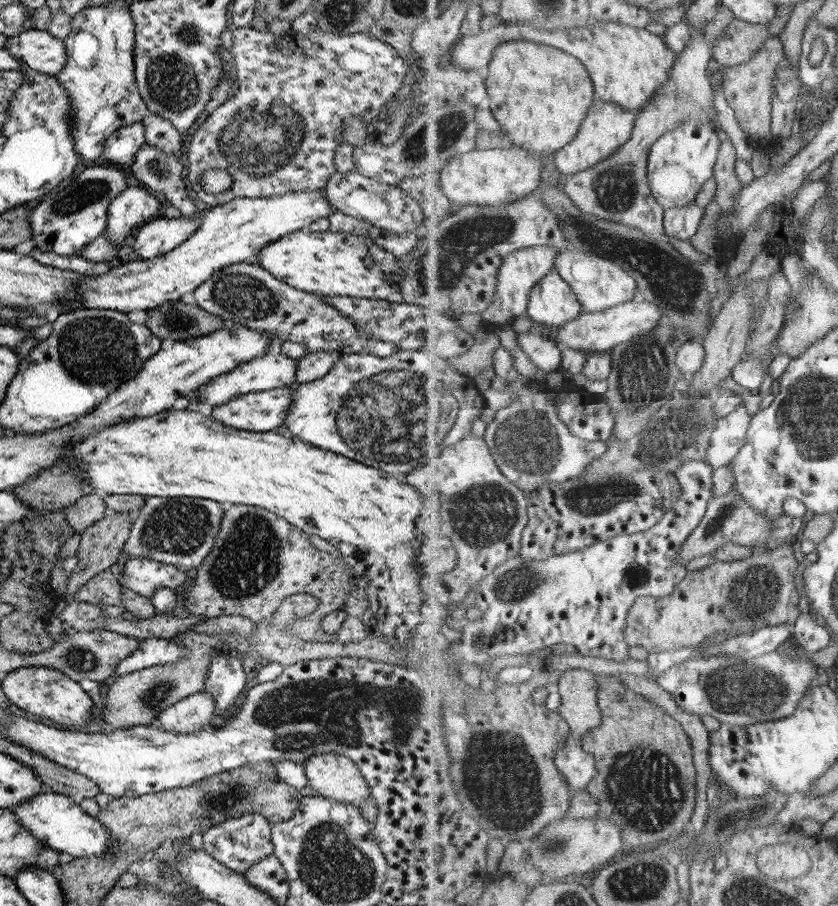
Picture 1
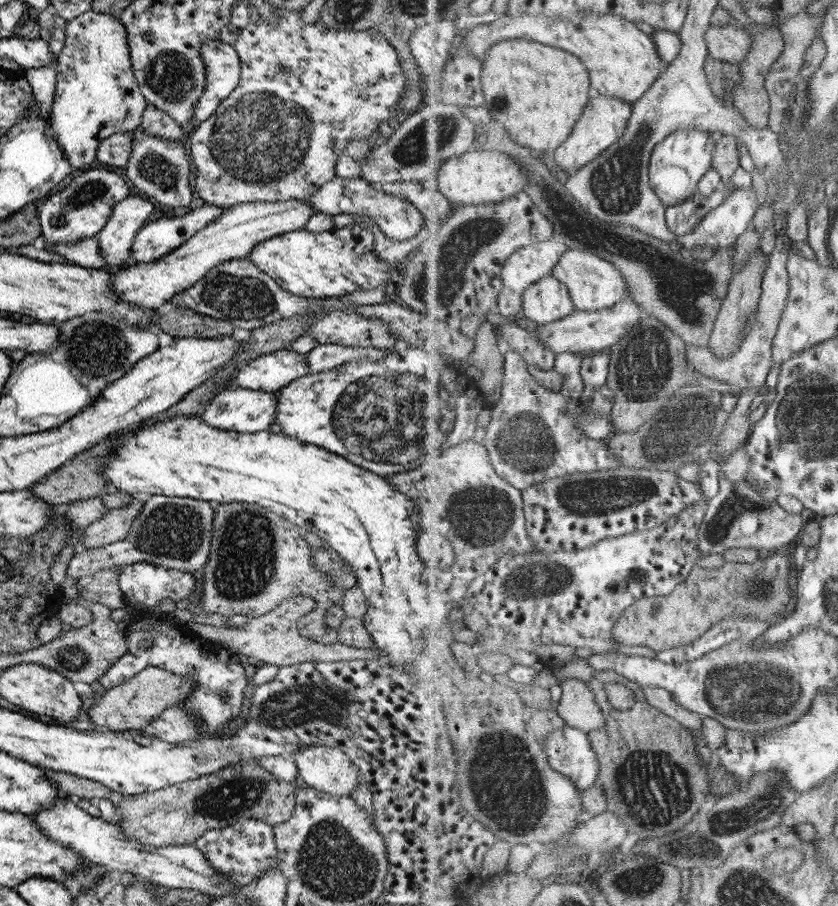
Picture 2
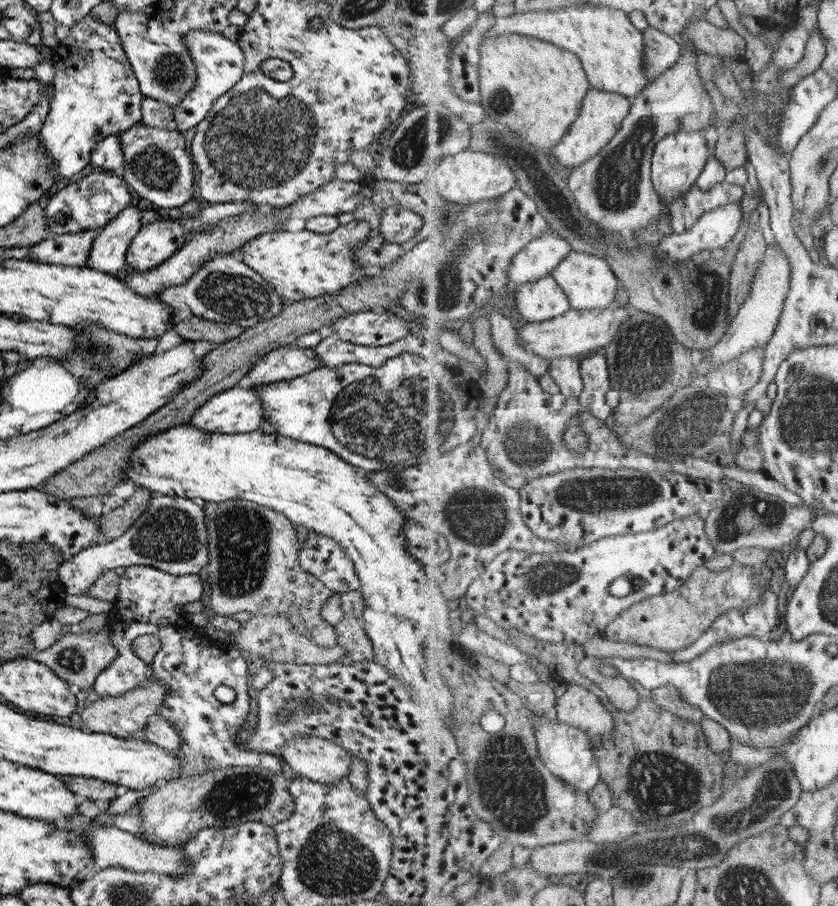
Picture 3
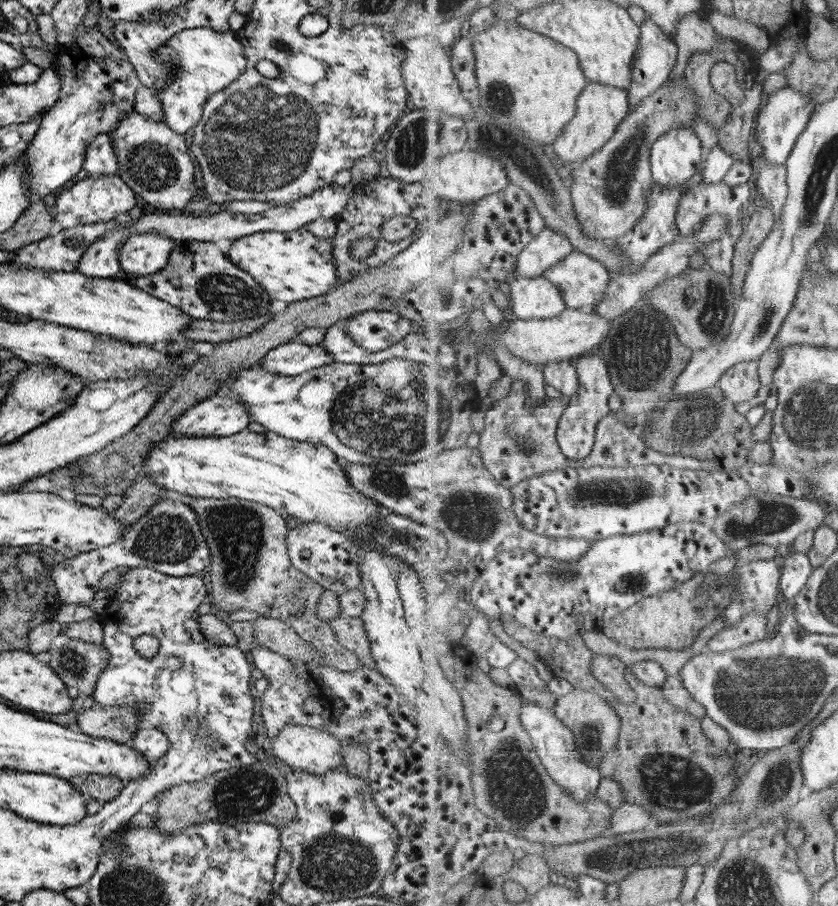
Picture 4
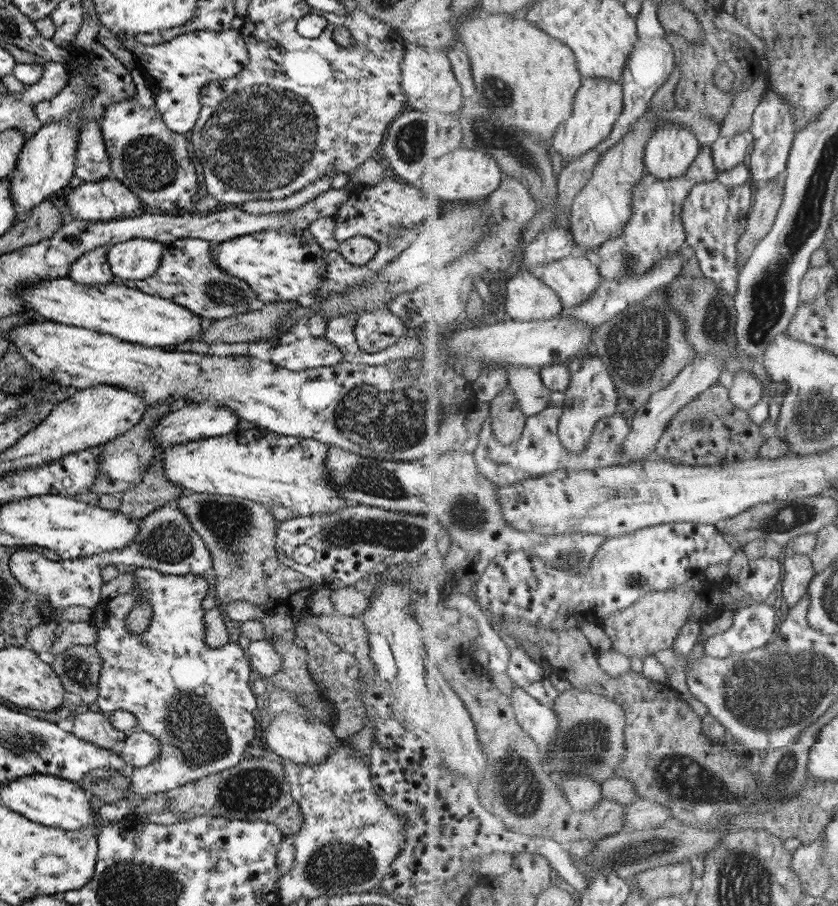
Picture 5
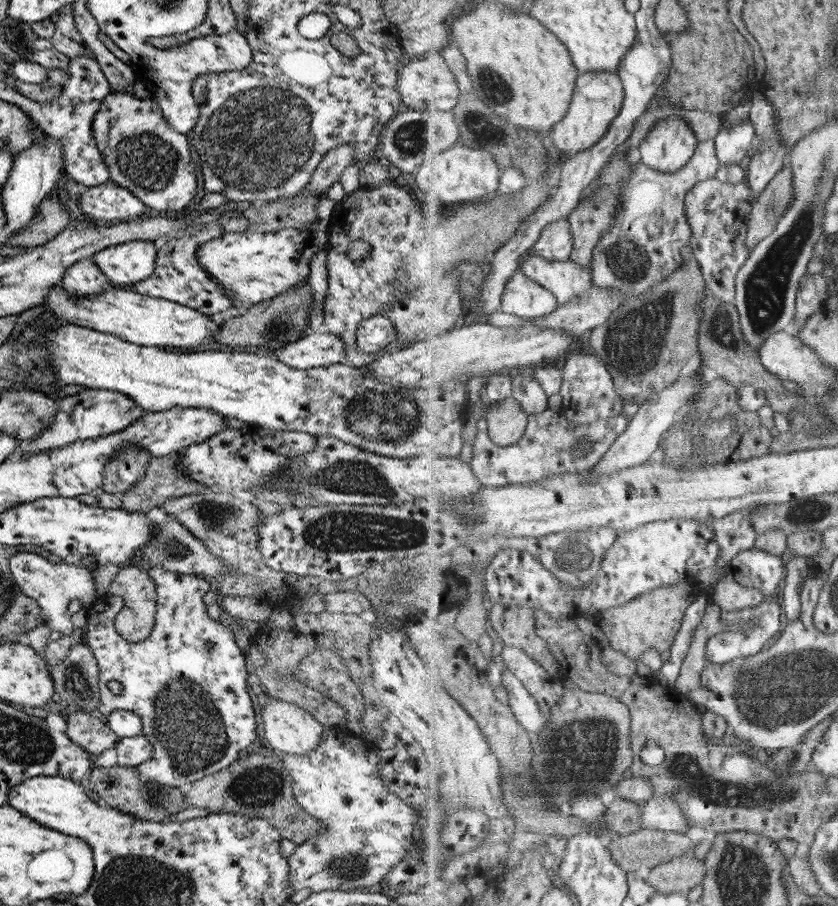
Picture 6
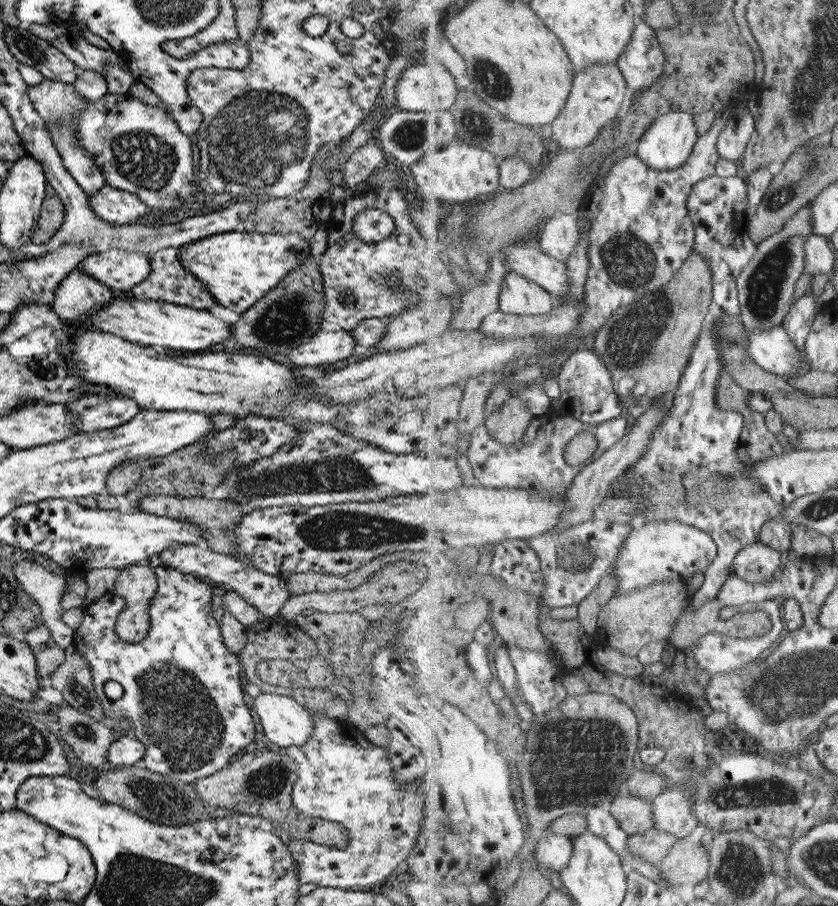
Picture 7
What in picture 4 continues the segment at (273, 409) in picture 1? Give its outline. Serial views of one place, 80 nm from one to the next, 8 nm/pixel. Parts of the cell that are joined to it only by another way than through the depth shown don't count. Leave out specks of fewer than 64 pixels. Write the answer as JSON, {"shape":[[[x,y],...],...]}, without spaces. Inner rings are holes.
{"shape":[[[213,394],[198,403],[195,403],[191,408],[185,409],[171,424],[170,432],[172,434],[187,434],[187,436],[230,436],[236,432],[246,430],[247,424],[252,422],[250,416],[246,413],[243,408],[242,402],[234,396],[234,394]]]}

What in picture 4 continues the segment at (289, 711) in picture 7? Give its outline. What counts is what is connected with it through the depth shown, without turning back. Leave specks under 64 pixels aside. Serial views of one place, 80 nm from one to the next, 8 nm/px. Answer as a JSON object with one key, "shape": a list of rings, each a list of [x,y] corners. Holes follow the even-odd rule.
{"shape":[[[286,722],[283,728],[272,738],[270,745],[276,760],[287,764],[290,769],[323,776],[327,770],[333,770],[335,766],[343,764],[341,754],[339,753],[340,743],[324,730]]]}

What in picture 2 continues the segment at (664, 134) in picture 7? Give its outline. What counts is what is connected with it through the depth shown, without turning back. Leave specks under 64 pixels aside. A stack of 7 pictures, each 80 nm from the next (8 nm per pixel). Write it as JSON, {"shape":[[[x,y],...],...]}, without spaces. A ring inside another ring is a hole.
{"shape":[[[689,128],[671,133],[655,148],[650,164],[650,184],[662,204],[667,207],[683,204],[699,193],[703,176],[713,167],[718,141],[711,138],[711,131]]]}

